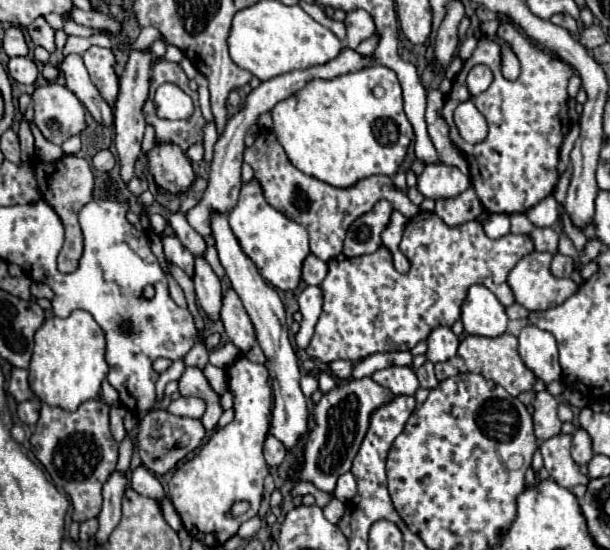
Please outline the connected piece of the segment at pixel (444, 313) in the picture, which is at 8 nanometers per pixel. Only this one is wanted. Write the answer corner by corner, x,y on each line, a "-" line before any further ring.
420,211
416,217
412,217
406,223
400,251
410,261
410,271
400,273
396,271
392,263
392,253
382,245
376,253
366,257
346,258
342,261
332,259
328,261
328,274
322,282
322,295
324,295
324,307
320,313
320,319
316,323
314,337
306,349
312,359
320,359
322,363
330,363
336,359
348,359
348,361
360,361
372,353
382,351
410,351
416,343
424,341
432,329
436,327
452,327
454,321
460,319
460,305
466,297
466,289
474,283
480,283
500,299
502,305
512,305
514,295
512,289
506,285
506,273
526,255
534,251
534,245
530,237
526,235
512,235
500,239
486,237
484,229
476,221
468,221
460,227
450,229
436,213

